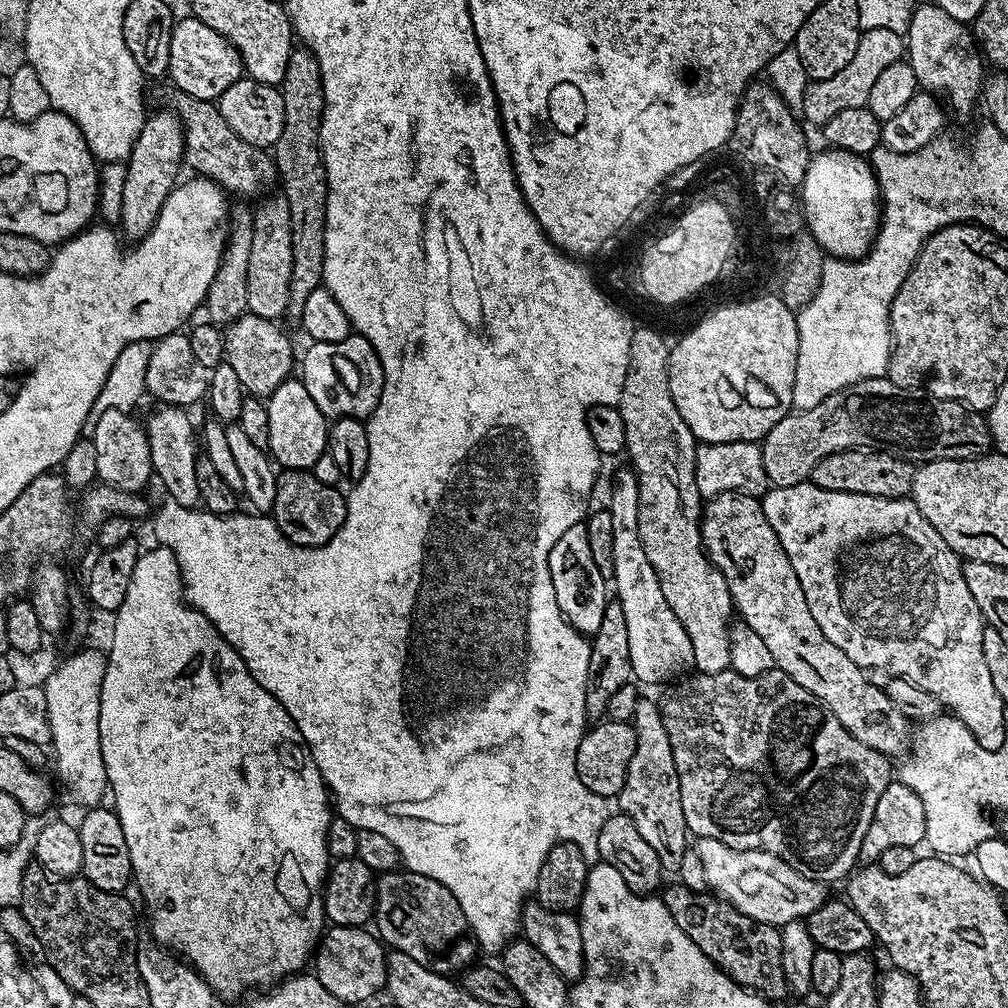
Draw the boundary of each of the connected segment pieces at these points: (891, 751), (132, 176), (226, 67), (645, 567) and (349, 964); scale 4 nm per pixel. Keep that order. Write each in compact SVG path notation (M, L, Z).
M717 492L709 504L707 501L703 505L700 536L709 560L726 578L739 619L766 642L773 665L822 701L852 737L889 758L903 757L911 747L911 721L898 710L883 687L870 679L869 673L850 662L822 634L822 626L810 614L810 602L802 594L802 582L798 582L794 566L790 566L790 558L782 550L774 526L766 522L763 503L741 492Z
M171 110L165 112L156 112L147 117L142 126L142 130L138 134L138 138L134 142L132 152L128 155L126 161L128 169L124 172L124 185L120 188L120 224L124 227L123 235L129 236L132 242L143 240L146 233L152 229L154 222L158 218L158 214L162 210L162 206L166 202L166 198L172 193L178 181L181 179L180 168L185 167L184 162L184 127L179 116Z
M191 14L185 16L185 20L177 19L172 25L167 75L172 76L175 87L190 98L219 101L222 93L245 75L244 63L235 46L222 38L218 30L210 30L206 22L198 22Z
M624 466L617 474L606 510L614 525L612 580L616 584L615 599L619 600L622 611L626 614L632 675L641 685L667 685L693 671L694 646L690 646L690 634L686 634L682 622L678 622L674 610L670 610L670 602L666 602L666 594L662 594L658 574L654 566L650 566L650 558L646 558L646 550L638 534L638 482L631 467Z
M329 927L317 945L312 962L314 975L336 998L356 1006L387 985L387 953L383 943L365 927Z

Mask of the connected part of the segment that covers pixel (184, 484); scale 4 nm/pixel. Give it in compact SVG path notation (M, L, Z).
M157 405L150 416L144 420L144 429L150 446L153 473L161 480L167 497L186 508L199 505L198 480L194 466L198 455L198 442L193 438L194 428L187 412L179 405Z

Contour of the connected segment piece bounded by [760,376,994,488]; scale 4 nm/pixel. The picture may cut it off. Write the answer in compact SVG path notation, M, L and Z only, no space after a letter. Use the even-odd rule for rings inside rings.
M884 376L873 380L863 380L846 386L818 402L810 410L793 410L783 416L760 444L762 466L766 468L766 478L774 488L798 486L811 477L814 466L835 452L859 446L865 450L887 450L909 462L929 460L974 460L977 456L987 456L993 451L992 435L987 419L956 400L934 398L923 390L894 386Z

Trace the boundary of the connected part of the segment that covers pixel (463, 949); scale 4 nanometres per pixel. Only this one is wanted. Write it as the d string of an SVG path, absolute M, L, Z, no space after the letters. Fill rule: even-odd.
M385 872L377 879L375 924L375 931L385 945L410 954L414 962L428 964L428 952L444 952L434 961L436 971L441 974L452 974L452 971L469 967L473 963L472 955L478 952L471 939L460 940L460 935L467 933L469 926L458 906L458 898L454 898L442 882L434 882L434 878L426 878L417 872Z

